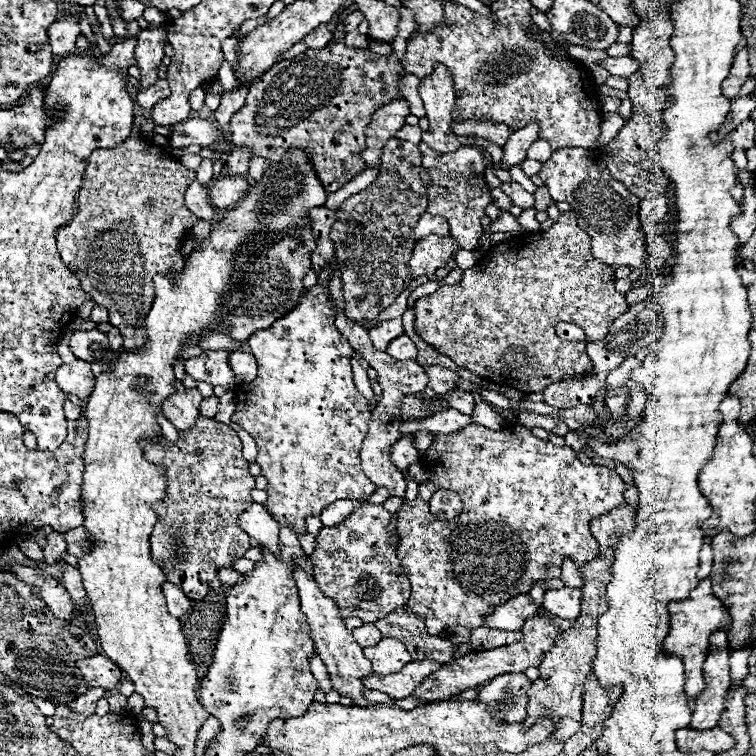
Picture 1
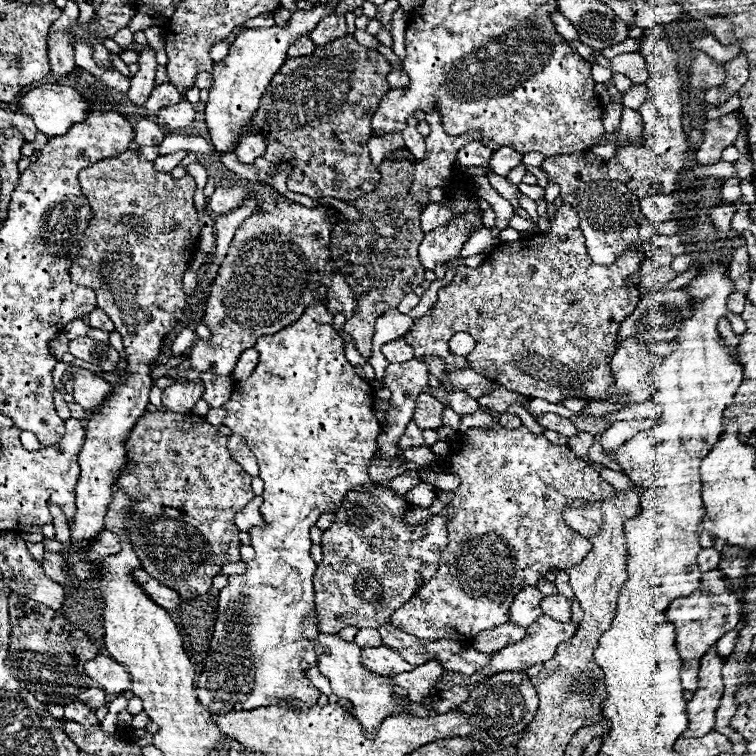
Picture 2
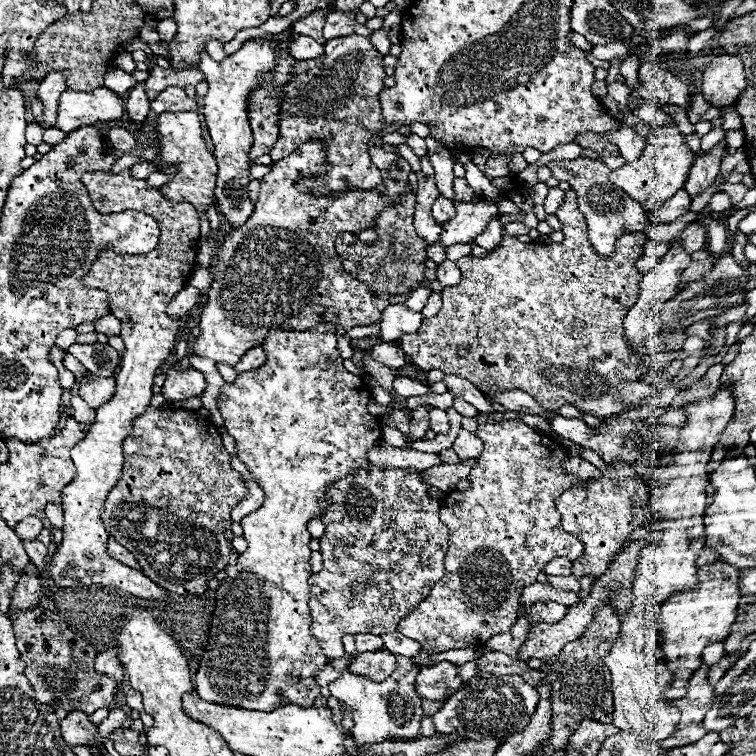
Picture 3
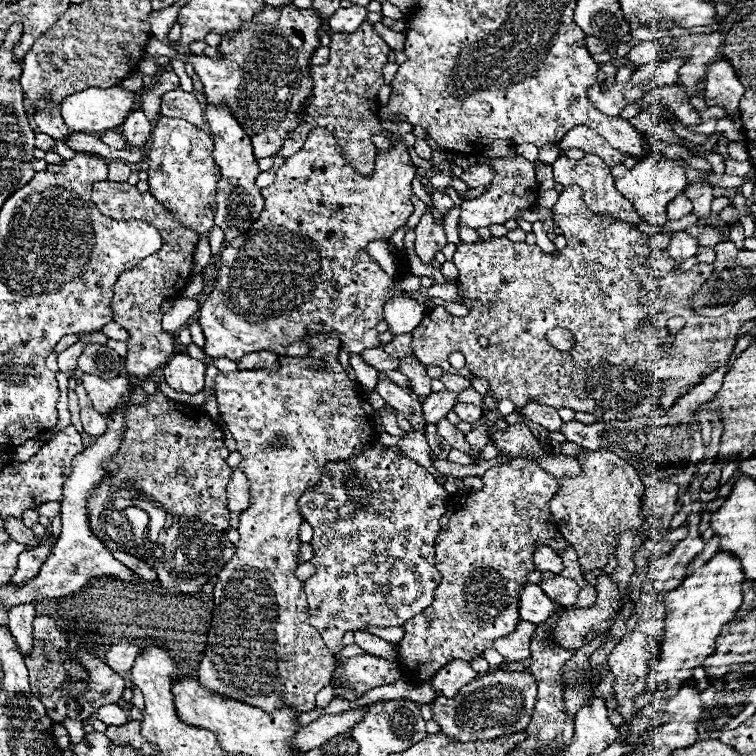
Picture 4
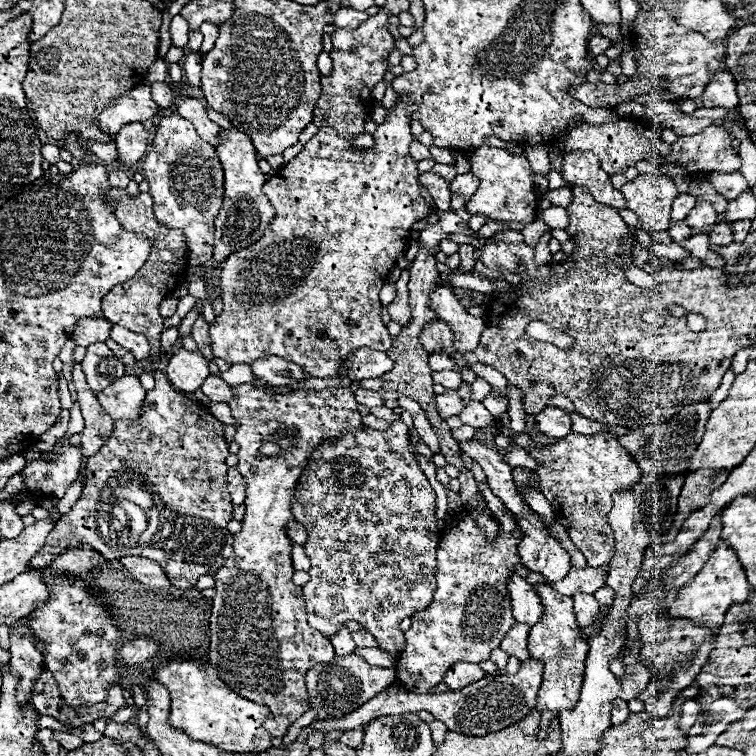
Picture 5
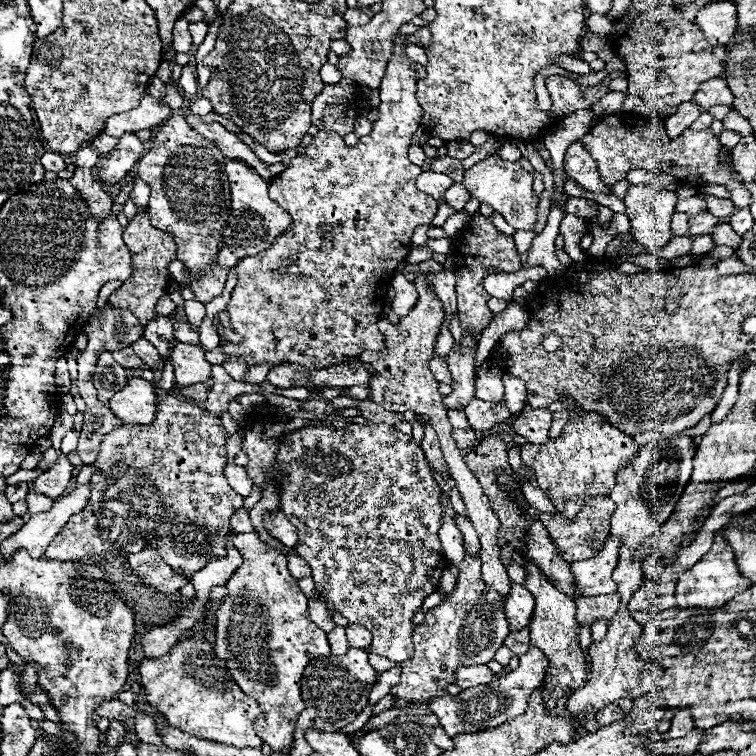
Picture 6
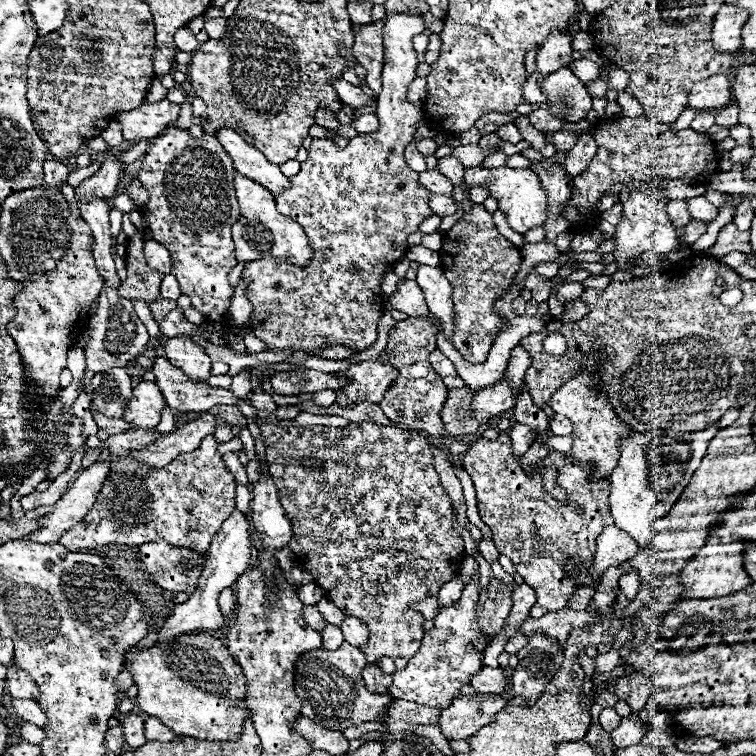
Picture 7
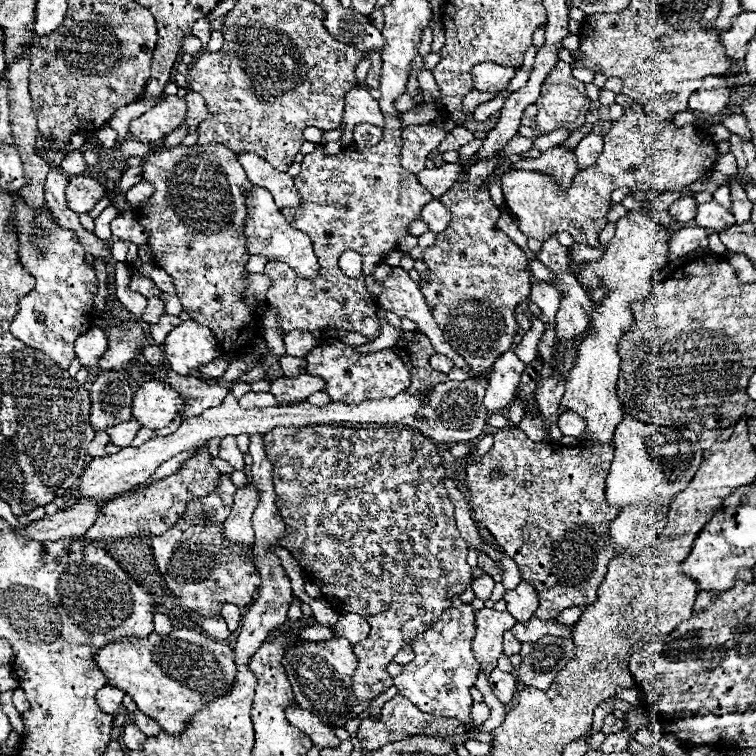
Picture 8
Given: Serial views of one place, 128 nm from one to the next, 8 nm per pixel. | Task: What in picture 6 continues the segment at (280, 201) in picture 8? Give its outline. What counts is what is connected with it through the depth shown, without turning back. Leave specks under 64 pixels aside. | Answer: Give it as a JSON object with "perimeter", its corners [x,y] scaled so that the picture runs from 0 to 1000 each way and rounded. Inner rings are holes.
{"perimeter":[[[246,151],[246,161],[262,172],[267,180],[278,183],[283,188],[283,193],[288,193],[294,198],[294,204],[302,209],[302,212],[317,212],[323,217],[328,217],[339,230],[344,230],[352,241],[360,241],[362,238],[362,230],[354,225],[354,217],[347,214],[331,196],[328,190],[323,190],[310,175],[302,175],[294,164],[283,161],[283,164],[270,164],[267,156],[262,153],[251,153]]]}

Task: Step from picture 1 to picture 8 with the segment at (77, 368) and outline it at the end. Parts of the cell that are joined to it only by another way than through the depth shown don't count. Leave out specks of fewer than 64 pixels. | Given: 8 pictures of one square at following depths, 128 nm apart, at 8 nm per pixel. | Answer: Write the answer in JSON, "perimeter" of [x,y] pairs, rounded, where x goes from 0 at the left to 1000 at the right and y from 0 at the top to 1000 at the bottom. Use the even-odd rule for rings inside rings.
{"perimeter":[[[196,503],[177,521],[175,548],[189,565],[208,569],[222,563],[241,542],[243,529],[214,503]]]}

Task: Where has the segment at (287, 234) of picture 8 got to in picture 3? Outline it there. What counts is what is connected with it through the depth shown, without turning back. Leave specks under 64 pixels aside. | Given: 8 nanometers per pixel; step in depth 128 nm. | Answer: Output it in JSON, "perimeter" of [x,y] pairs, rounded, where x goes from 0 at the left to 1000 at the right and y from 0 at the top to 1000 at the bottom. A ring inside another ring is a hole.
{"perimeter":[[[328,53],[312,71],[296,77],[294,82],[280,79],[272,69],[265,71],[262,90],[272,98],[272,106],[278,111],[270,127],[267,151],[278,172],[278,180],[283,188],[283,206],[288,214],[286,272],[307,302],[317,302],[336,280],[336,267],[331,265],[331,257],[328,257],[331,220],[333,220],[333,212],[328,209],[328,198],[333,196],[333,172],[328,164],[325,135],[331,127],[331,119],[336,119],[344,108],[341,101],[349,95],[357,95],[362,85],[365,85],[362,56]]]}

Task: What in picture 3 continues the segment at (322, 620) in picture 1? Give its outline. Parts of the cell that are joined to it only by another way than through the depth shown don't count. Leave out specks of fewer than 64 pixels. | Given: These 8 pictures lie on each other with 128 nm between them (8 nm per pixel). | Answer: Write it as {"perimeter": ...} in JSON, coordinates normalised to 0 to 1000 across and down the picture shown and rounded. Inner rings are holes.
{"perimeter":[[[452,868],[439,876],[439,881],[452,886],[452,897],[439,902],[437,918],[468,937],[468,963],[466,974],[471,979],[471,987],[479,989],[484,984],[503,984],[508,979],[548,979],[556,974],[556,952],[558,952],[558,926],[548,915],[548,897],[553,892],[553,884],[540,873],[529,870],[529,881],[519,889],[516,897],[505,902],[492,902],[481,894],[468,894],[460,889],[460,873],[463,868]]]}

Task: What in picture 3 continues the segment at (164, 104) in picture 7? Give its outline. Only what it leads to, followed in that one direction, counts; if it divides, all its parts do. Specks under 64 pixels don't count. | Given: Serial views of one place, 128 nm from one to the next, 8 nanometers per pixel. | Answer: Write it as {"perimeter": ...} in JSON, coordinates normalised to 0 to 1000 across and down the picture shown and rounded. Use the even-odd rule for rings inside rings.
{"perimeter":[[[124,116],[122,122],[87,119],[77,138],[77,164],[82,175],[98,175],[106,167],[130,167],[156,159],[164,151],[164,132],[143,119]]]}

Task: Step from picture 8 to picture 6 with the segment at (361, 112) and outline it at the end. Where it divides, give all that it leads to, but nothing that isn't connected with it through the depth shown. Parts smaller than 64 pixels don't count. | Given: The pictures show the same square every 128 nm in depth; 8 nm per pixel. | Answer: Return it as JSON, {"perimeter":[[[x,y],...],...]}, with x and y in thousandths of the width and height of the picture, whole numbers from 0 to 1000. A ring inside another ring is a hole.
{"perimeter":[[[429,85],[423,93],[423,101],[426,101],[429,111],[450,111],[452,108],[452,98],[439,85]]]}

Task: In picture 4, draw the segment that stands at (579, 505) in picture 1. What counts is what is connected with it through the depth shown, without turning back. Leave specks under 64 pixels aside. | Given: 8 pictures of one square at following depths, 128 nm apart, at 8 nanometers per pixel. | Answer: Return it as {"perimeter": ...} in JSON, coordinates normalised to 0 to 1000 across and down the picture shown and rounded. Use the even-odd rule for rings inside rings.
{"perimeter":[[[690,560],[672,563],[669,571],[656,569],[651,585],[659,590],[661,601],[675,601],[677,608],[672,614],[648,619],[638,630],[640,646],[635,651],[603,653],[595,659],[593,672],[582,685],[582,696],[593,709],[593,725],[574,728],[577,751],[585,762],[574,786],[574,796],[534,825],[534,844],[526,852],[526,878],[532,884],[534,897],[542,905],[569,902],[574,892],[585,881],[590,881],[590,876],[598,873],[624,876],[627,870],[638,868],[640,860],[651,857],[659,844],[677,839],[680,828],[688,823],[688,812],[685,812],[688,778],[696,772],[696,762],[706,754],[706,743],[704,743],[706,722],[722,720],[738,733],[751,722],[751,717],[746,712],[738,712],[725,693],[725,688],[730,688],[725,664],[738,648],[738,635],[701,608],[722,601],[714,585]]]}

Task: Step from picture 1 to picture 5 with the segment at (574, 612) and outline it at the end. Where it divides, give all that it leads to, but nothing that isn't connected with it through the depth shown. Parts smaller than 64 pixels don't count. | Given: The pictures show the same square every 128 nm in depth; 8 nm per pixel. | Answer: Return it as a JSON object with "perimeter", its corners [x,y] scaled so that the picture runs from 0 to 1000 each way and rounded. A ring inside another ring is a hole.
{"perimeter":[[[677,757],[672,770],[672,783],[675,783],[675,802],[680,820],[701,828],[712,825],[717,817],[717,799],[706,775],[690,767],[690,762],[685,762],[683,757]]]}

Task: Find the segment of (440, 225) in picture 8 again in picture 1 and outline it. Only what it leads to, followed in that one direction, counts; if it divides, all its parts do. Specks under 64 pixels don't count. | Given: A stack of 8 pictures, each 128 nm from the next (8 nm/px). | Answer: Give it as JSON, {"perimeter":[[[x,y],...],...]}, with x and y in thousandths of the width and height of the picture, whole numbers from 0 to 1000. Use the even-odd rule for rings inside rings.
{"perimeter":[[[701,164],[690,172],[683,172],[675,177],[672,188],[667,190],[667,206],[664,206],[664,225],[675,225],[683,217],[690,217],[696,212],[696,198],[701,190],[712,183],[712,164]]]}

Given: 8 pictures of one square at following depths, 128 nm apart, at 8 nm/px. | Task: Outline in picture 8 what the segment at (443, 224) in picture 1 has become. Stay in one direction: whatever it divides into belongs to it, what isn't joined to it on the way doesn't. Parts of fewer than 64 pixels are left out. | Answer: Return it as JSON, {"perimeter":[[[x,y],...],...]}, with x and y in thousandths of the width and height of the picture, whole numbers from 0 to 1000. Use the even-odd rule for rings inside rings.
{"perimeter":[[[590,217],[585,222],[561,222],[550,233],[571,254],[571,259],[579,262],[603,243],[608,228],[611,228],[608,217]]]}

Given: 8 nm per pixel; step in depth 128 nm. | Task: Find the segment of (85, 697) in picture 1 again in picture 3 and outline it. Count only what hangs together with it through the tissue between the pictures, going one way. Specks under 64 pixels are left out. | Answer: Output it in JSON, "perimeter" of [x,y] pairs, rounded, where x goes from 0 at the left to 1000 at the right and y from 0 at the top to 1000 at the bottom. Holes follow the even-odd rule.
{"perimeter":[[[98,939],[85,952],[79,952],[79,968],[90,987],[119,984],[127,976],[127,960],[119,958],[116,947],[106,939]]]}

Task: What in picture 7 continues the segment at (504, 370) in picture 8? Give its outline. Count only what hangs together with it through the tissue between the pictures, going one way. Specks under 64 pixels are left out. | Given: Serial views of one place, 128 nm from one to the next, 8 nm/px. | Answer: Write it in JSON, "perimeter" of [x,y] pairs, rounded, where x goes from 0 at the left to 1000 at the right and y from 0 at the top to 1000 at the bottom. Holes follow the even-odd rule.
{"perimeter":[[[667,497],[659,508],[651,508],[640,516],[635,516],[630,524],[627,524],[627,548],[630,553],[643,561],[648,553],[680,540],[680,521],[677,521],[677,511],[672,505],[672,500]]]}

